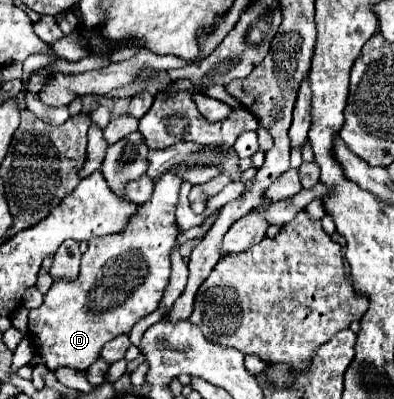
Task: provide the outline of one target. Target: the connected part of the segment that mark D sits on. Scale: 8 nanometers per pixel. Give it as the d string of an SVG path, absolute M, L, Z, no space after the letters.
M171 170L157 178L151 200L137 208L137 214L129 220L129 226L125 226L121 234L109 234L103 238L89 240L89 248L81 260L79 276L75 280L53 280L53 286L43 298L43 304L39 308L29 310L29 338L35 346L35 352L45 360L47 368L89 368L99 358L101 346L105 346L121 332L131 332L133 324L141 316L151 314L157 308L157 302L161 300L171 276L169 250L179 234L175 226L175 210L179 204L181 182L183 180Z

